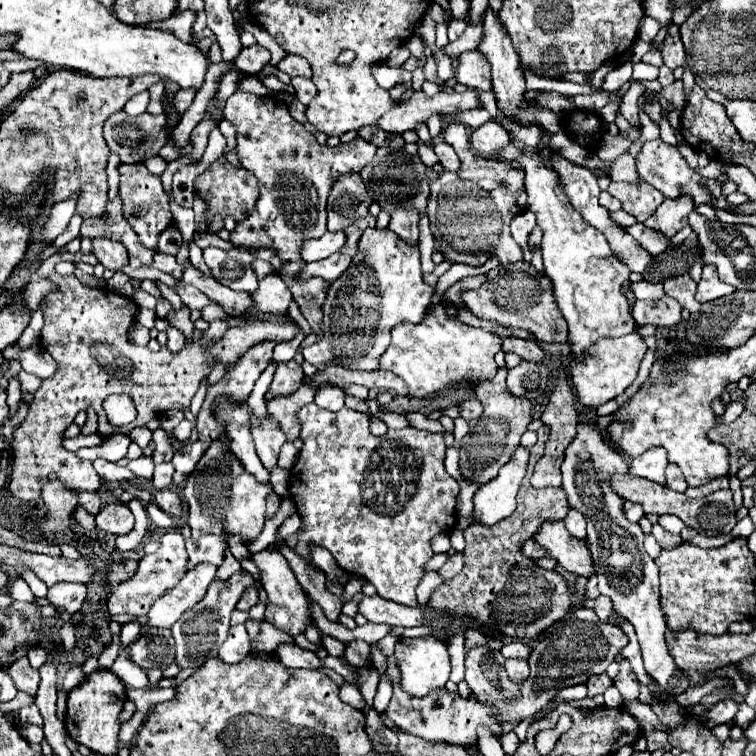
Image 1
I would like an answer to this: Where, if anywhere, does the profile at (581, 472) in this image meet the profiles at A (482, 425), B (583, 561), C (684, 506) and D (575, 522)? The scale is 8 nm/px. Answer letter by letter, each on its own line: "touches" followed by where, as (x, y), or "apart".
A: apart
B: touches (591, 558)
C: touches (612, 487)
D: touches (584, 517)

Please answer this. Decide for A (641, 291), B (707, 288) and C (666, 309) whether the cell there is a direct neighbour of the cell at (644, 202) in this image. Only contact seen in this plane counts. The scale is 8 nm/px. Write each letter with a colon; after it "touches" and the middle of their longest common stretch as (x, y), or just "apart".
A: apart
B: apart
C: apart

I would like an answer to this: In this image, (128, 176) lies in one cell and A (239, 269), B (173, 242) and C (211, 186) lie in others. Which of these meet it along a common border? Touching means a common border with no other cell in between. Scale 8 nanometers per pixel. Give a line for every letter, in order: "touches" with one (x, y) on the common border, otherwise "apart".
A: apart
B: touches (160, 233)
C: apart

